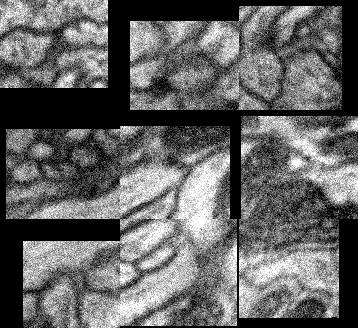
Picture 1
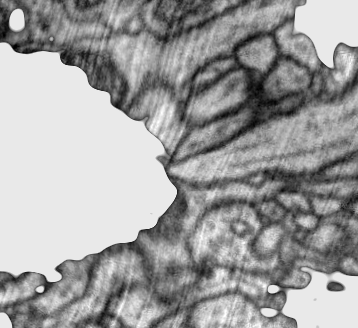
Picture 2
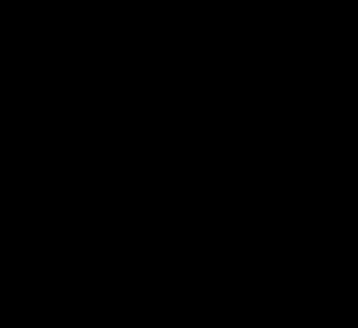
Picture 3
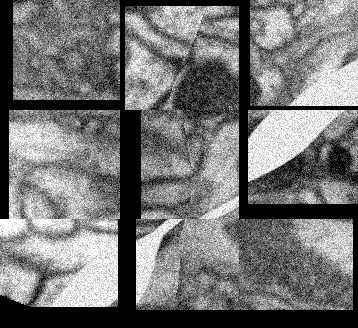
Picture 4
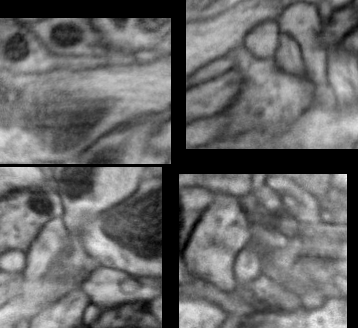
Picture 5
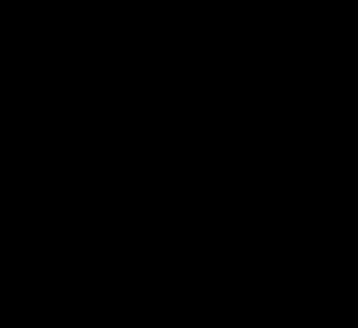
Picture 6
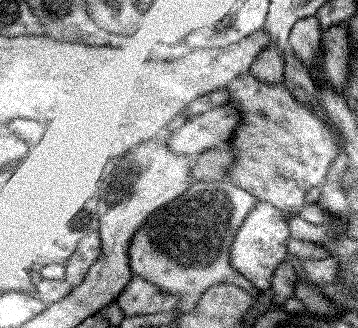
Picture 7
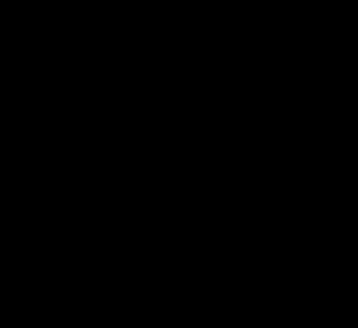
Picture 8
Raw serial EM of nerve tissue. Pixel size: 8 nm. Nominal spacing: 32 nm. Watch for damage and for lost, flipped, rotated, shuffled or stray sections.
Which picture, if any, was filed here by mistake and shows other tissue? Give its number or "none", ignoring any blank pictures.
none

